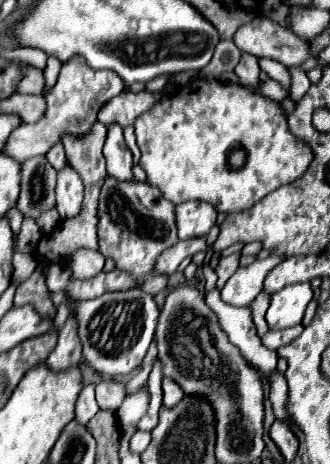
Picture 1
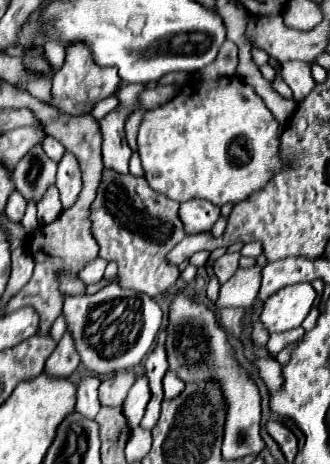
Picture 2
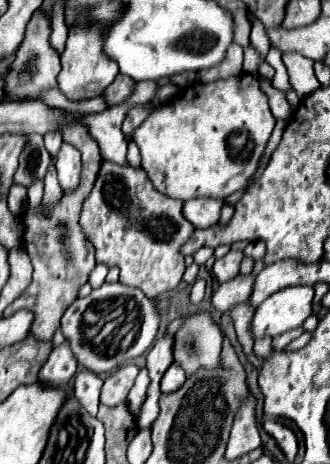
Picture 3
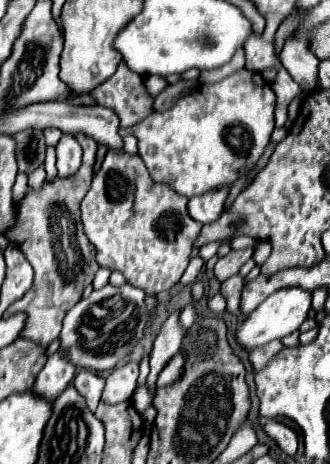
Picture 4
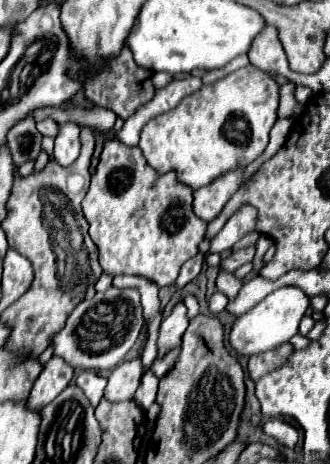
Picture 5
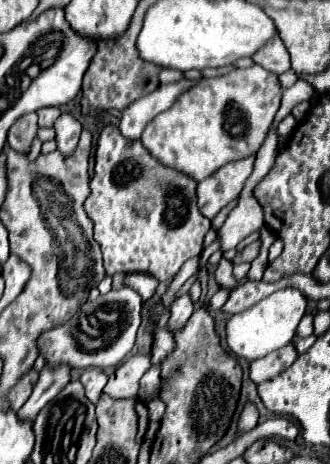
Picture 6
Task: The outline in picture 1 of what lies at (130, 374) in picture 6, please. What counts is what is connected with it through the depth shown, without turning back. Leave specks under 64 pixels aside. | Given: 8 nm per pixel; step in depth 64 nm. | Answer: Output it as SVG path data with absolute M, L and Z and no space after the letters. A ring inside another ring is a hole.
M104 380L96 384L96 402L100 410L116 412L124 400L124 384L116 380Z

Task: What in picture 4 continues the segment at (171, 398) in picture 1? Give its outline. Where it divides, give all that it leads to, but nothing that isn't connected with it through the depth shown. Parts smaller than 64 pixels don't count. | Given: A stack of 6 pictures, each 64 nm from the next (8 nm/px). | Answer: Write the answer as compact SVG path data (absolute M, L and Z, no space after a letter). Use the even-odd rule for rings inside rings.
M176 354L176 356L166 364L166 368L160 372L160 376L158 376L158 388L162 388L162 386L172 386L174 382L178 382L180 376L182 376L182 372L184 372L184 358L182 358L180 354Z

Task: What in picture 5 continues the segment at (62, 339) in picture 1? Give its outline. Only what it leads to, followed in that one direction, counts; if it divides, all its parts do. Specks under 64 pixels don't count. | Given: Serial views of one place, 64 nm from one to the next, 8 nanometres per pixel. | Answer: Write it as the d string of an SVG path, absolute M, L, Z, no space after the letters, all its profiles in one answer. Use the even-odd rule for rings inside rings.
M52 356L48 364L42 368L38 380L34 382L34 388L28 398L30 408L40 410L46 404L50 404L70 384L72 376L74 376L74 368L68 366L62 358Z

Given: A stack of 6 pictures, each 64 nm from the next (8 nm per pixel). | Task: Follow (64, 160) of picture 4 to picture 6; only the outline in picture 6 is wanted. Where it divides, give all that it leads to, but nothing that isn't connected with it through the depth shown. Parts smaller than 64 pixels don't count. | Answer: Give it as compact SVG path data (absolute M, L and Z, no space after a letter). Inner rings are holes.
M60 114L60 118L54 124L54 130L56 130L56 144L58 144L56 150L66 158L72 156L82 132L80 122L72 114Z

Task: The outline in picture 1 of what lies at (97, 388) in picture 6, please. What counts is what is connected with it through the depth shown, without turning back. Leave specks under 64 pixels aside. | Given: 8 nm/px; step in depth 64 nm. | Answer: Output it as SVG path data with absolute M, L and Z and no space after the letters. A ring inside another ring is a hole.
M86 384L78 396L78 402L76 402L76 422L88 424L98 410L100 408L94 400L94 384Z

